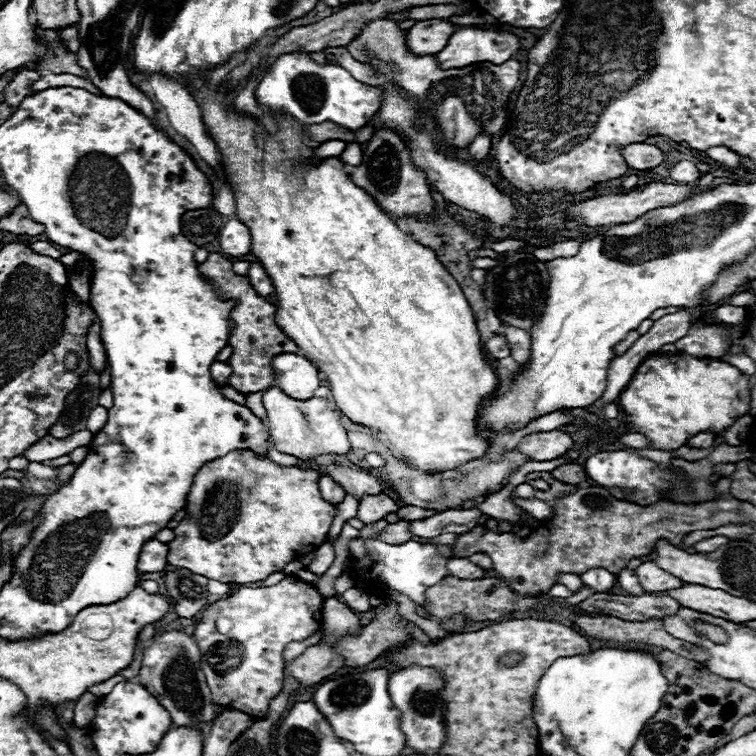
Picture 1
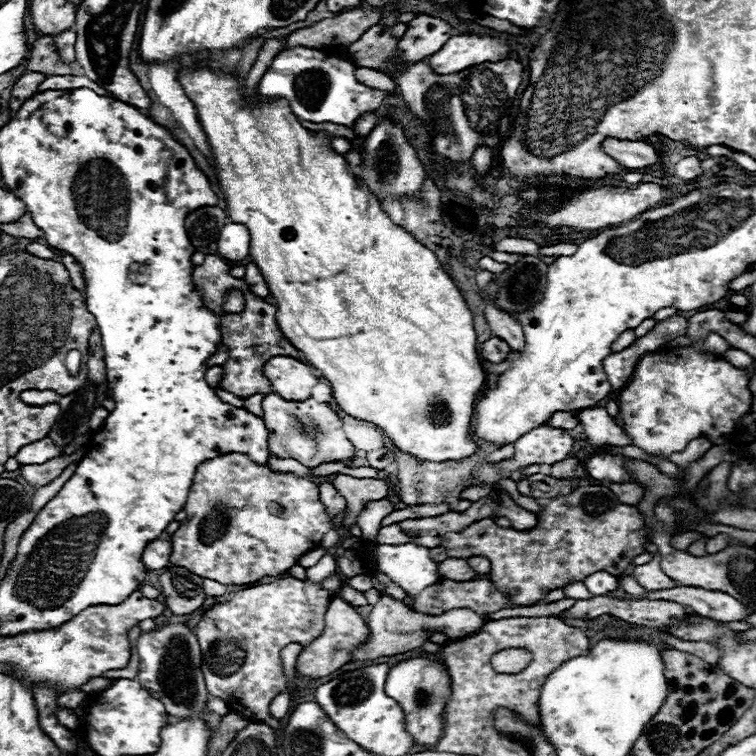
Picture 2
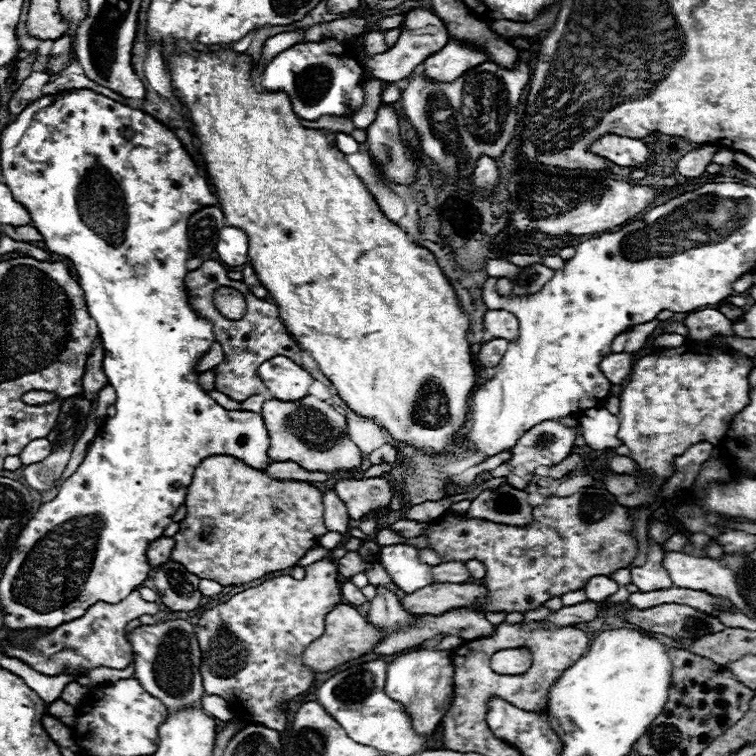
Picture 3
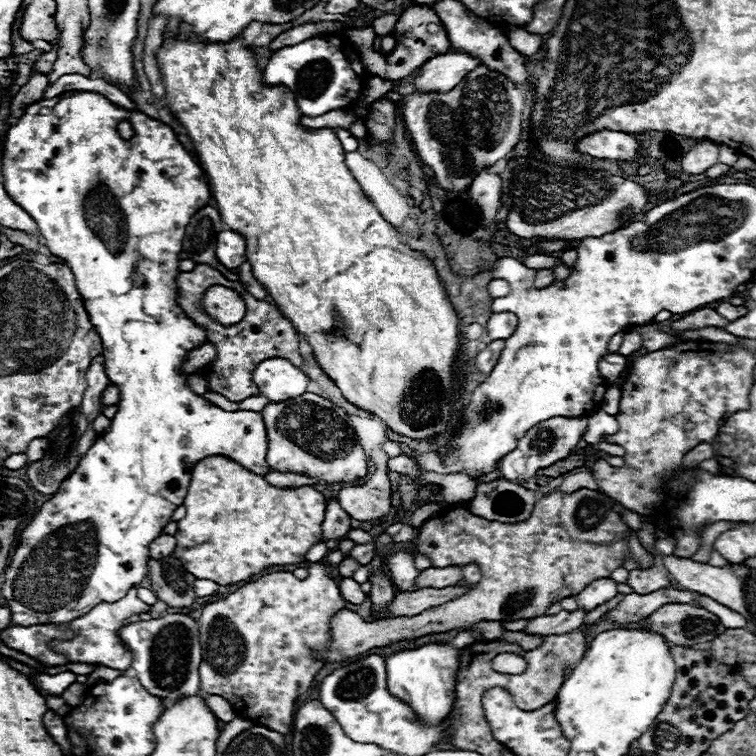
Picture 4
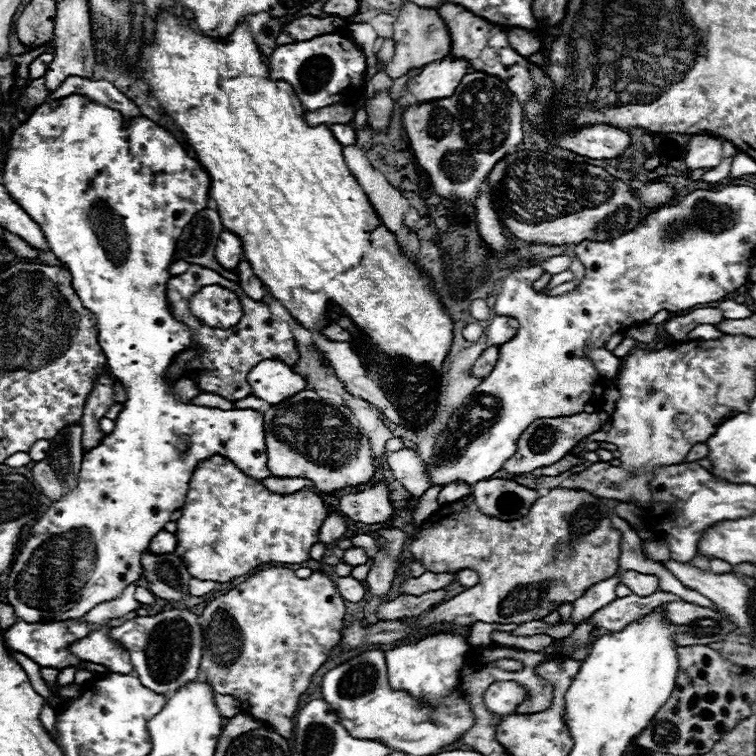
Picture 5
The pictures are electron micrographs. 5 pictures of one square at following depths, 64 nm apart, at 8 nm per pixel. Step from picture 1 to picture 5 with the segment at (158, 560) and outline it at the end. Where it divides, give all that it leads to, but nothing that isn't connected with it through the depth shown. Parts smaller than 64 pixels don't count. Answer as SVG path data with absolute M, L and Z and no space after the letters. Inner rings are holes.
M158 532L158 536L154 536L154 540L150 542L148 550L152 554L170 554L176 548L176 536L170 532Z

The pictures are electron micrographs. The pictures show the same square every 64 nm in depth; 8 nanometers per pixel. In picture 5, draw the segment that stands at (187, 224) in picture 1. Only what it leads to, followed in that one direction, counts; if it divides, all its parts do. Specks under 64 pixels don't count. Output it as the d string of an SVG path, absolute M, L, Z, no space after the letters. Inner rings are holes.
M204 208L200 212L194 214L194 218L190 220L190 224L184 228L180 244L178 244L178 252L176 252L176 260L186 260L190 264L200 264L204 268L216 270L220 276L228 278L228 280L238 280L238 276L230 270L224 270L218 260L214 258L214 248L216 248L216 240L218 234L224 230L220 216L216 210L212 208Z

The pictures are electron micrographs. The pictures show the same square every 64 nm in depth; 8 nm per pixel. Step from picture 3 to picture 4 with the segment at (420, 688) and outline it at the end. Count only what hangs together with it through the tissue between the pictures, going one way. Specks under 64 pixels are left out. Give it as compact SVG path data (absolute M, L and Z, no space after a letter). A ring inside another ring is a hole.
M426 644L416 650L402 650L386 658L388 692L406 702L426 726L440 724L454 704L456 672L460 650L444 644Z

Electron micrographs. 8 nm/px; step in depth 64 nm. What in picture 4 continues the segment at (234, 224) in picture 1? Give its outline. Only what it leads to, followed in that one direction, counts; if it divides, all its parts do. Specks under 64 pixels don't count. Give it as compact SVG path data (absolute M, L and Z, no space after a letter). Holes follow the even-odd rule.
M222 230L216 242L216 256L226 268L238 268L246 262L246 240L234 230Z

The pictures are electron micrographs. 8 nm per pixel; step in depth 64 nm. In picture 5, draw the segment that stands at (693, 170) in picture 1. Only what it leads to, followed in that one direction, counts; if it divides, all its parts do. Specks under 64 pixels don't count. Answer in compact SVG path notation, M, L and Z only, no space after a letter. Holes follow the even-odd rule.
M698 134L688 142L688 152L684 156L684 164L688 170L714 168L722 162L722 142L714 136Z

